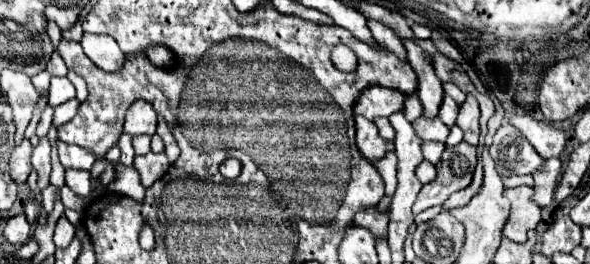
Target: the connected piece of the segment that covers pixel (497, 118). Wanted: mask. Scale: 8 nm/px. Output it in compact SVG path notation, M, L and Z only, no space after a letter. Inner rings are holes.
M497 107L497 115L493 115L493 119L489 121L489 133L487 133L487 139L485 139L485 149L489 149L489 145L491 145L491 137L495 135L497 127L501 125L501 119L503 119L503 109ZM499 113L501 113L501 115L499 115Z

